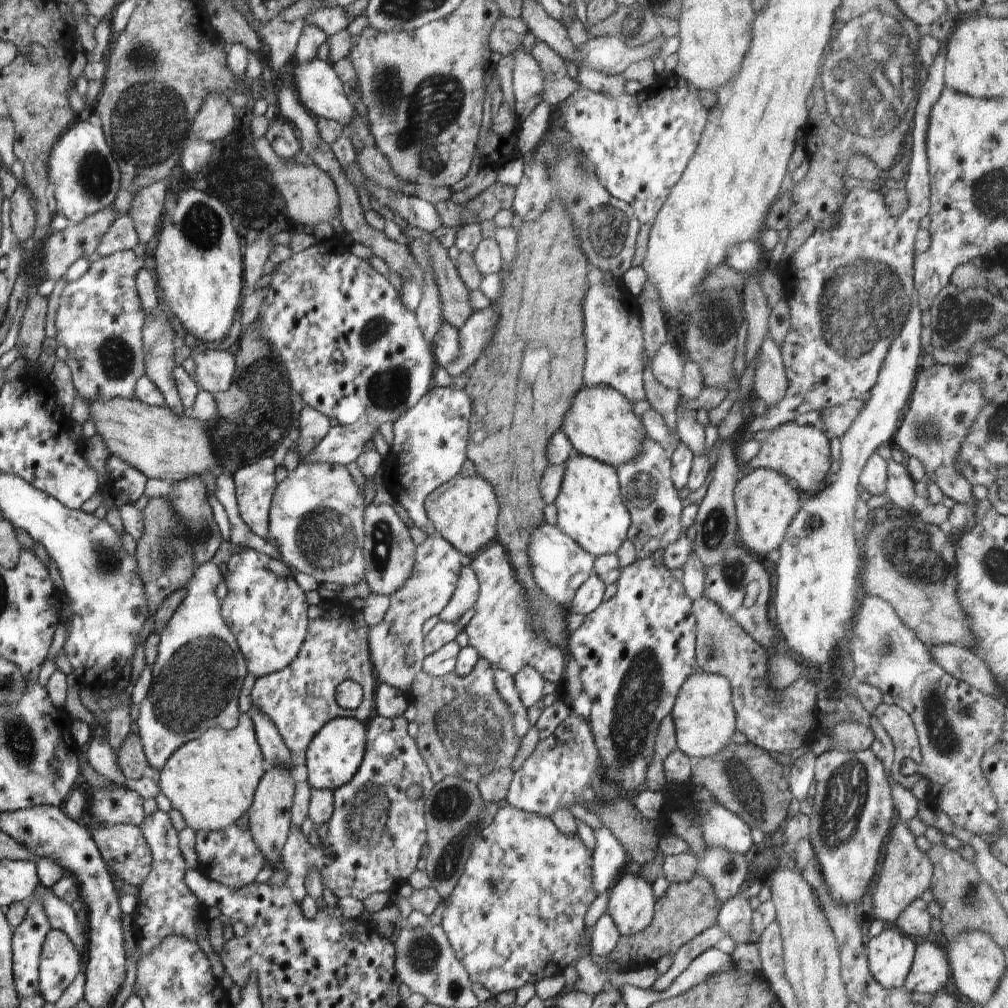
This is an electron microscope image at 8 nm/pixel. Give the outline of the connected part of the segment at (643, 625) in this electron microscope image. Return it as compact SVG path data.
M652 557L636 560L622 568L614 596L587 614L579 628L567 636L568 650L581 666L582 690L593 702L587 718L603 766L603 778L614 781L631 798L637 793L636 786L646 780L646 766L655 751L660 721L671 714L682 684L699 671L693 600L685 594L681 581L674 580L670 571L663 564L654 564Z

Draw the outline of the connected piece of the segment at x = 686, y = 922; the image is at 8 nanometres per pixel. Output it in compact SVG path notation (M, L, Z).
M700 873L683 883L670 883L668 890L655 904L652 922L639 933L621 935L614 950L606 957L609 965L602 966L604 971L631 971L654 966L658 959L670 957L692 938L702 934L708 927L716 925L721 902L715 898L708 879Z

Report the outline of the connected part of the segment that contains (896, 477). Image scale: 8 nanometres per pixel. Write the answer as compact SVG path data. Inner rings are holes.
M894 459L886 462L885 496L896 506L902 507L904 512L914 510L913 500L917 496L914 491L916 482L909 475L906 463L896 463Z

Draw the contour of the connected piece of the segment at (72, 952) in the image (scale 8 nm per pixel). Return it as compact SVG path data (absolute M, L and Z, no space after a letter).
M51 928L45 938L40 962L40 993L46 1002L58 1002L80 972L80 956L63 930Z

